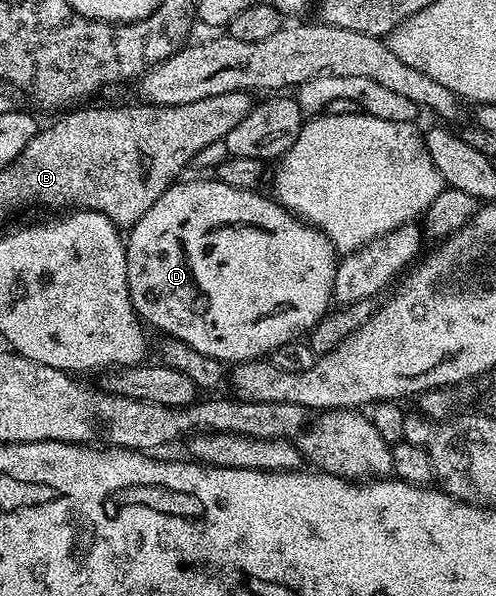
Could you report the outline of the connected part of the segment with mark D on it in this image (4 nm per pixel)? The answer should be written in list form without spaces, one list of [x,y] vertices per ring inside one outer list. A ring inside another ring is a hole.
[[[218,177],[211,179],[187,179],[171,184],[157,201],[153,201],[153,209],[137,221],[129,229],[125,239],[127,249],[127,288],[131,304],[140,320],[148,328],[156,327],[164,336],[185,341],[185,345],[193,345],[197,353],[205,353],[210,359],[220,359],[224,365],[244,363],[250,359],[262,359],[270,356],[281,345],[302,340],[315,326],[322,321],[333,303],[335,293],[335,268],[337,252],[329,237],[318,227],[312,226],[306,219],[280,205],[270,194],[258,195],[258,190],[235,189],[233,185],[225,185]]]

